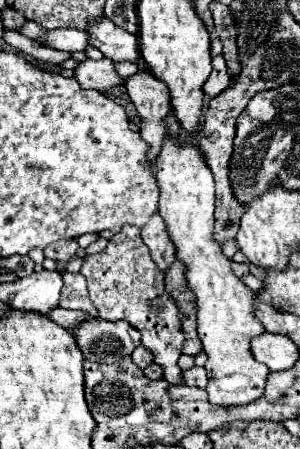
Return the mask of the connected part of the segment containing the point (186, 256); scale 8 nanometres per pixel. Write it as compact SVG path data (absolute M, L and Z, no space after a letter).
M168 135L168 137L164 139L164 149L160 151L160 157L156 159L156 181L158 181L158 185L160 185L160 205L158 205L158 211L160 211L162 219L164 219L166 225L168 225L170 239L172 239L174 245L176 245L176 257L178 257L182 263L186 263L186 267L188 267L188 273L186 273L186 275L188 275L188 285L190 285L190 289L192 289L194 295L196 295L196 307L198 307L198 313L196 313L196 315L198 315L198 335L200 335L200 341L202 341L202 345L204 345L204 351L208 353L208 361L206 361L206 371L208 371L208 387L206 387L206 391L208 391L208 399L210 399L210 403L222 405L222 407L252 403L252 401L256 401L256 399L262 395L264 385L266 385L266 377L268 377L270 371L268 371L266 365L258 363L258 361L252 357L250 341L252 341L254 337L262 335L266 329L264 329L264 325L262 325L262 323L256 319L256 315L254 315L254 291L248 289L238 277L234 277L234 273L230 271L230 261L224 257L220 245L212 239L212 231L214 231L214 177L212 177L210 167L206 165L206 155L204 155L204 151L202 151L198 145L194 145L192 141L186 141L186 137L176 137L176 139L172 139L172 135Z

